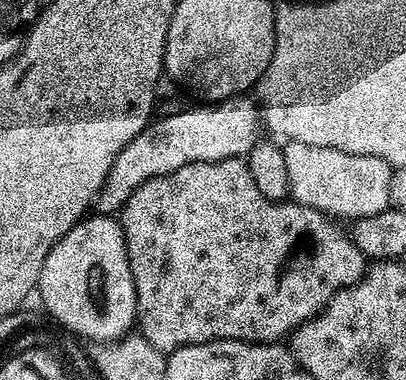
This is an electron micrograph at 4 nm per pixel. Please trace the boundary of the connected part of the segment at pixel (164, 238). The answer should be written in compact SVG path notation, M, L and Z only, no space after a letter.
M231 157L225 161L207 161L206 163L190 163L186 167L178 167L165 177L155 177L130 199L118 214L120 226L124 228L126 251L130 259L130 271L134 275L136 288L136 321L139 332L162 354L173 353L183 345L197 345L207 341L255 341L257 343L280 343L285 340L302 323L306 323L317 313L328 306L328 301L340 289L350 287L360 280L366 272L366 258L353 243L351 236L339 229L337 222L327 213L320 213L314 207L297 205L291 199L271 201L258 191L258 186L248 170L247 160Z

